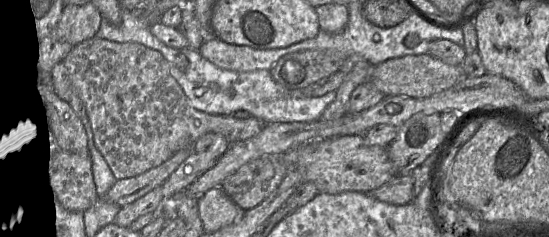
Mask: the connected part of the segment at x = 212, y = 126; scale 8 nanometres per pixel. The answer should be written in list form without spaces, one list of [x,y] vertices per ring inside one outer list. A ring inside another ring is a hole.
[[[93,37],[75,45],[59,66],[78,93],[88,116],[94,144],[117,180],[134,177],[159,166],[179,150],[193,146],[206,133],[221,134],[232,143],[258,135],[267,125],[252,116],[240,119],[234,115],[209,114],[195,109],[172,76],[166,59],[141,44]]]

